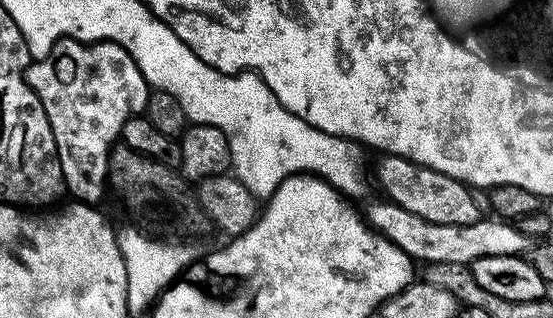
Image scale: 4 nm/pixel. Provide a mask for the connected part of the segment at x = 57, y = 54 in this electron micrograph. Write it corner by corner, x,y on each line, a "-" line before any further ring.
64,37
55,43
48,55
31,60
26,70
26,82
40,99
44,115
52,127
56,139
56,155
60,159
60,171
64,175
65,192
71,193
75,202
94,205
108,189
108,159
110,151
122,136
122,128
128,118
141,114
151,95
151,88
144,79
140,67
114,41
77,41

